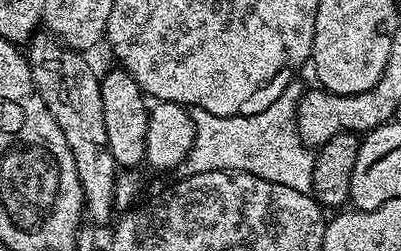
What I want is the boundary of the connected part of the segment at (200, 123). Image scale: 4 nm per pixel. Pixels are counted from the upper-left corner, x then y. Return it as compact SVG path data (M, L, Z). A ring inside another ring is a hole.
M288 85L284 94L261 113L249 117L219 117L201 109L192 109L192 126L195 137L192 150L188 152L188 173L205 173L215 169L227 169L233 173L258 175L270 183L282 183L282 187L294 187L294 191L309 192L314 175L315 152L304 144L296 130L296 106L302 96L301 90Z

